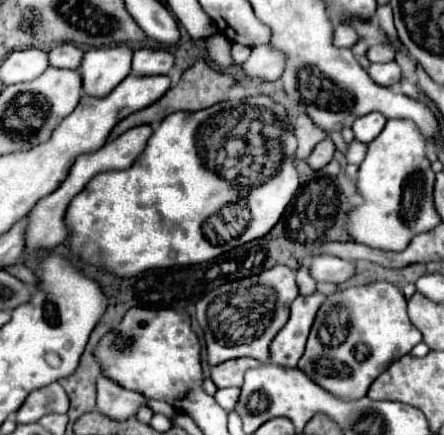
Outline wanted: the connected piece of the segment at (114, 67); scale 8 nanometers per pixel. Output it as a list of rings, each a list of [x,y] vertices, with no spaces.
[[[128,46],[88,50],[78,68],[82,76],[82,92],[94,98],[108,96],[114,86],[128,76],[130,58],[132,48]]]

